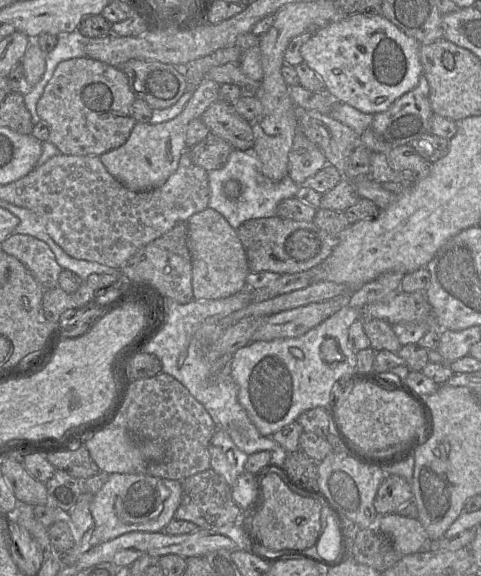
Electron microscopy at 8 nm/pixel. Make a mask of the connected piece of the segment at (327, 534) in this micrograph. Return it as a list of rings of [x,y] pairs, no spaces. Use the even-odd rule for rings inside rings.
[[[330,508],[321,509],[322,533],[313,547],[304,549],[315,558],[333,559],[337,556],[340,542],[340,527]]]

